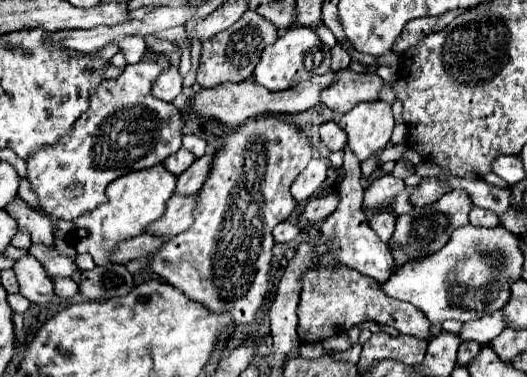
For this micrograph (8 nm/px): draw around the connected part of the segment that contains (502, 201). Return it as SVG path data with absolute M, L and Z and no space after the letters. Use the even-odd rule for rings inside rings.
M449 177L447 185L451 189L465 189L473 201L473 205L483 205L497 215L511 207L509 191L503 187L495 187L485 183L483 179L463 179L463 177Z

